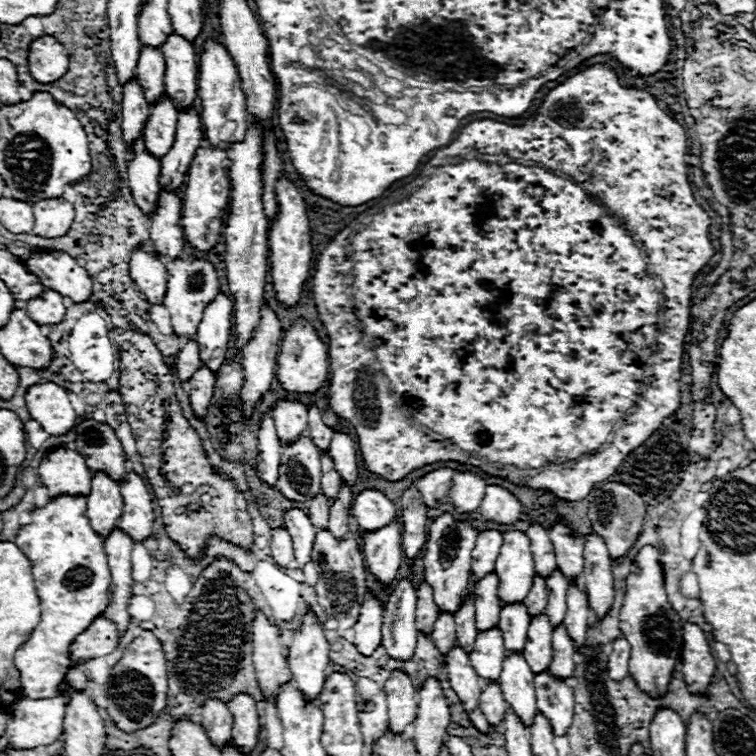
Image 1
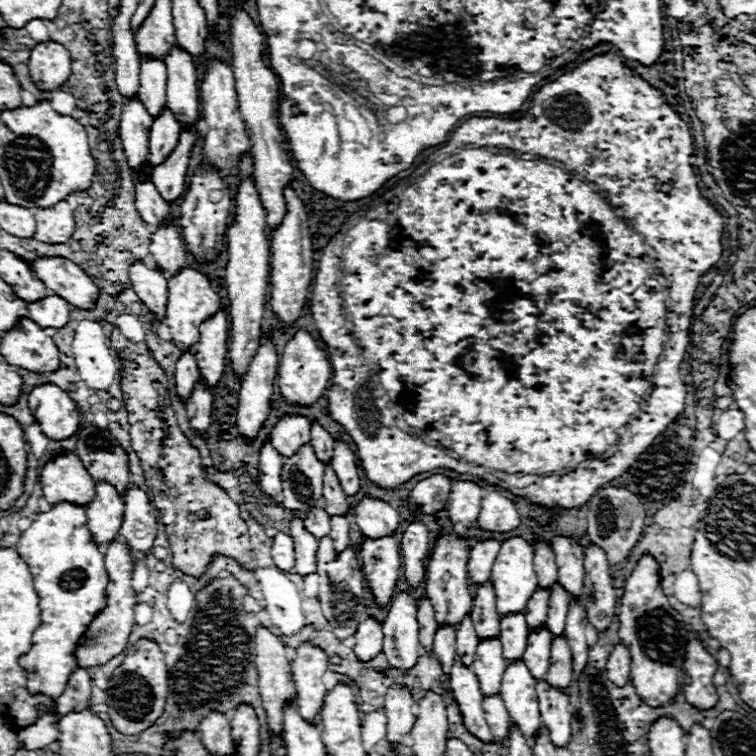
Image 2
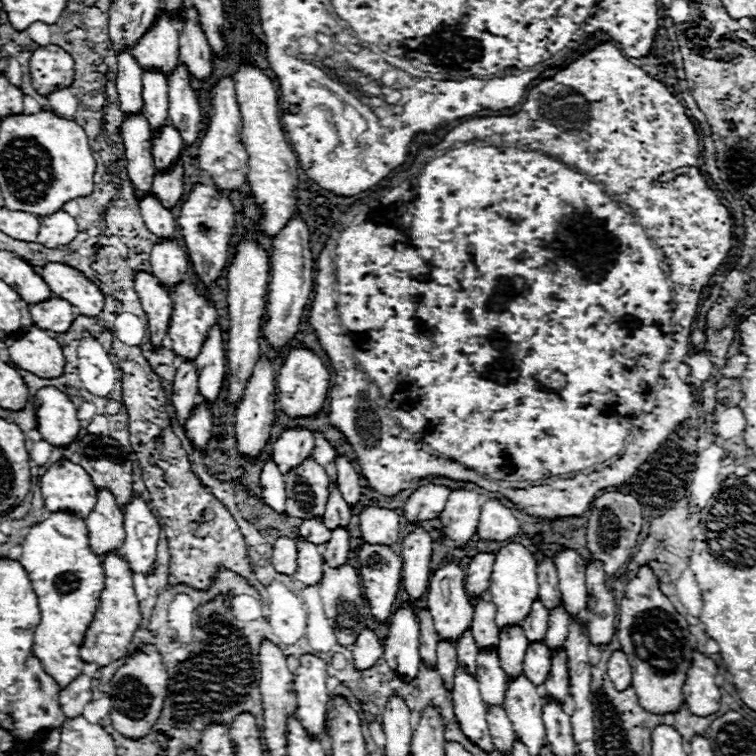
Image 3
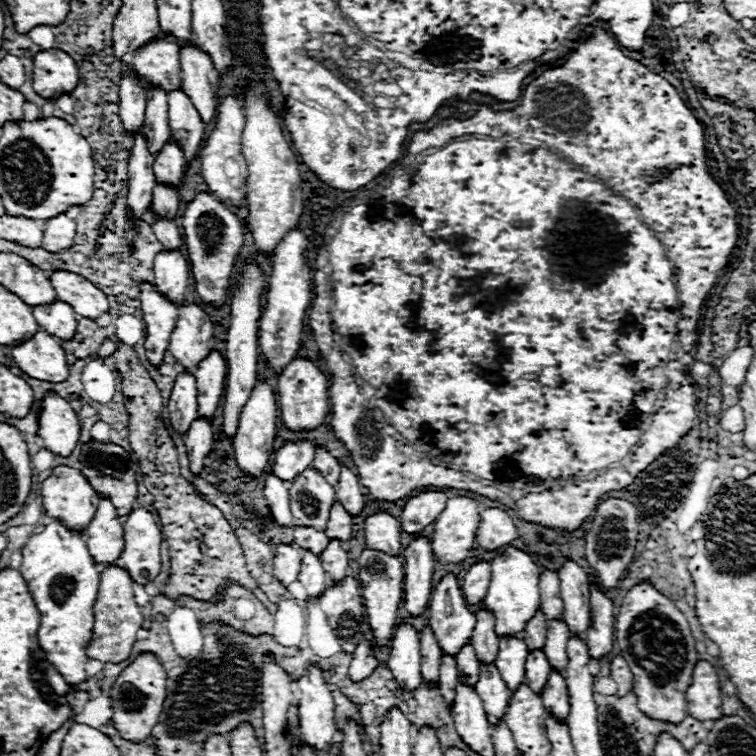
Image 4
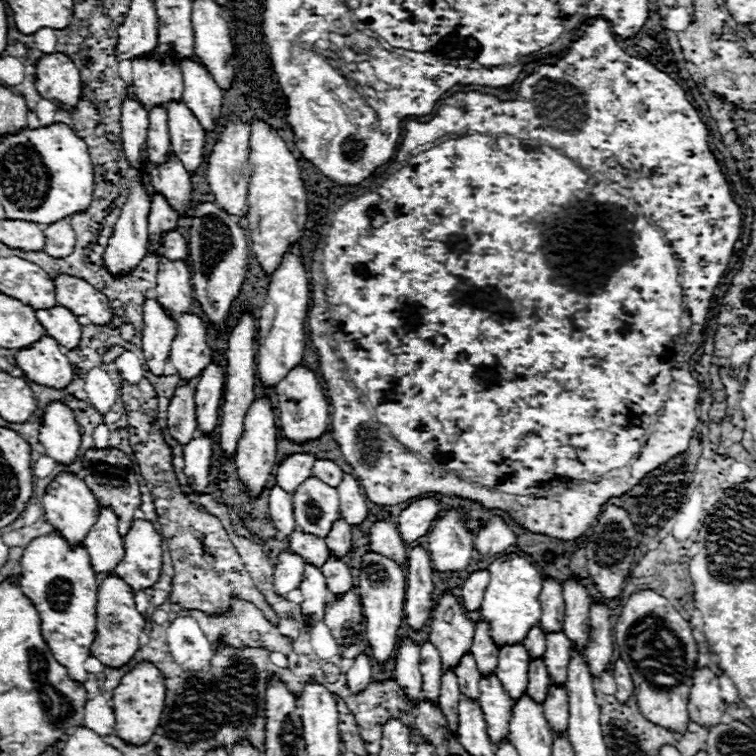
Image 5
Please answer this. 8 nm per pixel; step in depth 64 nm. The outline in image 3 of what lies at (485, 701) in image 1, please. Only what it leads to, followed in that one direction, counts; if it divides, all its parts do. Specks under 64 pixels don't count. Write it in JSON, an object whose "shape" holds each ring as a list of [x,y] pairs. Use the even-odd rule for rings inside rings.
{"shape":[[[494,706],[492,710],[488,710],[488,726],[492,730],[494,748],[500,750],[500,754],[510,754],[512,742],[516,742],[516,736],[506,712],[500,706]]]}

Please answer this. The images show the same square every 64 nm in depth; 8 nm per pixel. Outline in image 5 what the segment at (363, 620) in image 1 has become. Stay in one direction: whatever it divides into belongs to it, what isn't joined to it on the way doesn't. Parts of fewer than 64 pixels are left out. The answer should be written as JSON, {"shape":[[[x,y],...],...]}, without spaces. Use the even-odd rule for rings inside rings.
{"shape":[[[360,654],[354,660],[346,680],[348,680],[348,688],[352,690],[352,694],[358,694],[358,690],[366,690],[368,688],[368,682],[372,680],[372,664],[370,664],[366,654]]]}

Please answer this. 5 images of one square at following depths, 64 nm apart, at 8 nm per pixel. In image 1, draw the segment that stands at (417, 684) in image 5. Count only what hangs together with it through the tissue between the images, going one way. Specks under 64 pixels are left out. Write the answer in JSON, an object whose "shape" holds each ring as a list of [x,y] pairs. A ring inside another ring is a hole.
{"shape":[[[398,580],[384,606],[382,646],[394,660],[410,660],[418,642],[416,628],[416,590],[408,580]]]}

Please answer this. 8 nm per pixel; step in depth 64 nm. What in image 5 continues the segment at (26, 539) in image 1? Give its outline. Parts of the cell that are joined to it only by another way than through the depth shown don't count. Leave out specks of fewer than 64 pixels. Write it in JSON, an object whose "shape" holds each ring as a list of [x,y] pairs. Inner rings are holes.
{"shape":[[[50,532],[48,536],[34,538],[22,554],[20,560],[20,584],[22,594],[30,598],[30,602],[36,606],[40,620],[42,620],[42,636],[52,648],[54,658],[68,670],[70,678],[78,682],[86,682],[88,672],[84,670],[84,662],[90,656],[90,646],[94,642],[94,630],[96,630],[96,594],[98,594],[98,578],[92,572],[92,564],[88,558],[88,552],[84,546],[70,548],[66,540],[58,532]]]}

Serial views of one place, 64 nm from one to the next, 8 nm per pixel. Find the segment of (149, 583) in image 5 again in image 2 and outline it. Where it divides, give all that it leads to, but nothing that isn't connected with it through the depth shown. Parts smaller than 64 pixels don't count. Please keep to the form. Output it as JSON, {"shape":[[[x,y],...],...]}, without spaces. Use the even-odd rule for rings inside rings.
{"shape":[[[128,488],[124,492],[124,520],[122,520],[120,536],[128,542],[134,562],[138,552],[146,556],[152,550],[158,532],[156,526],[158,520],[154,516],[146,492],[142,492],[140,488]]]}

